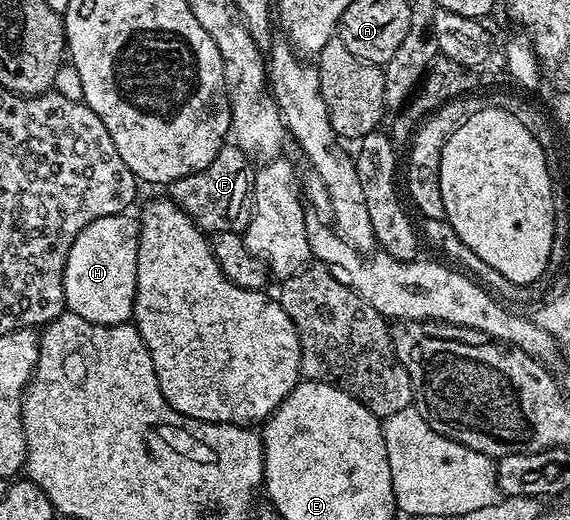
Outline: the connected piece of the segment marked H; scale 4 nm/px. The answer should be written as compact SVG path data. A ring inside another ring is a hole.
M122 213L91 221L91 225L75 237L75 245L71 245L71 253L67 253L63 273L65 305L68 311L83 317L83 321L110 327L128 323L133 318L141 224L131 216Z

